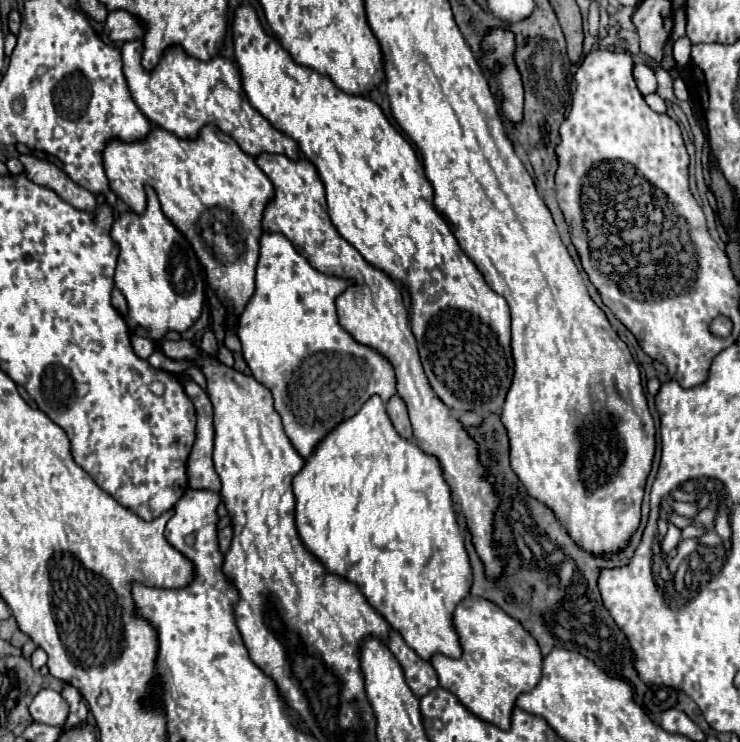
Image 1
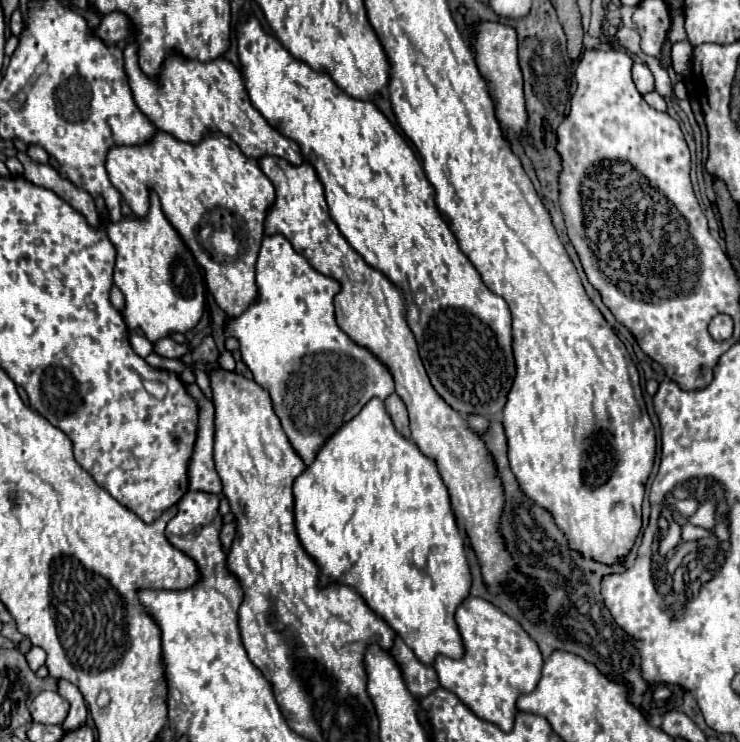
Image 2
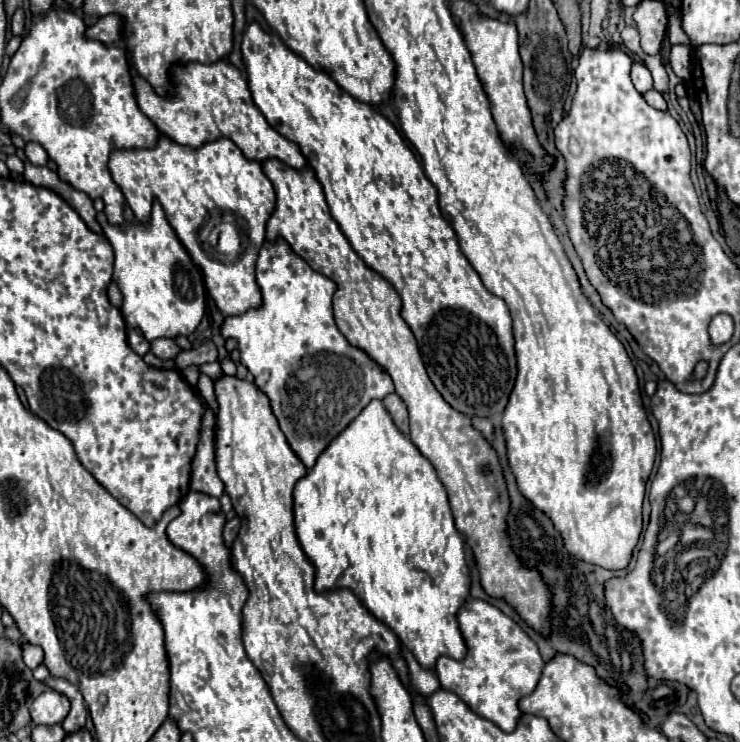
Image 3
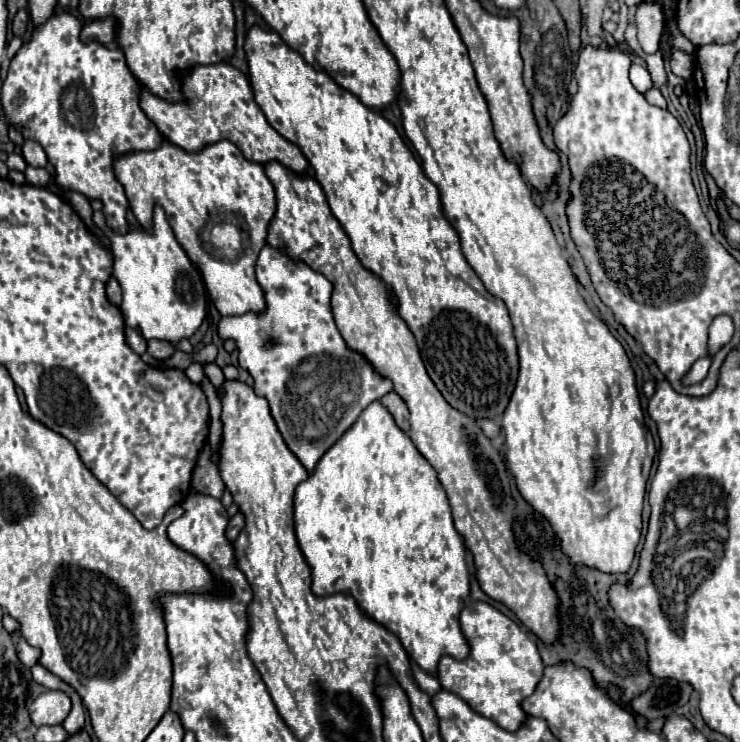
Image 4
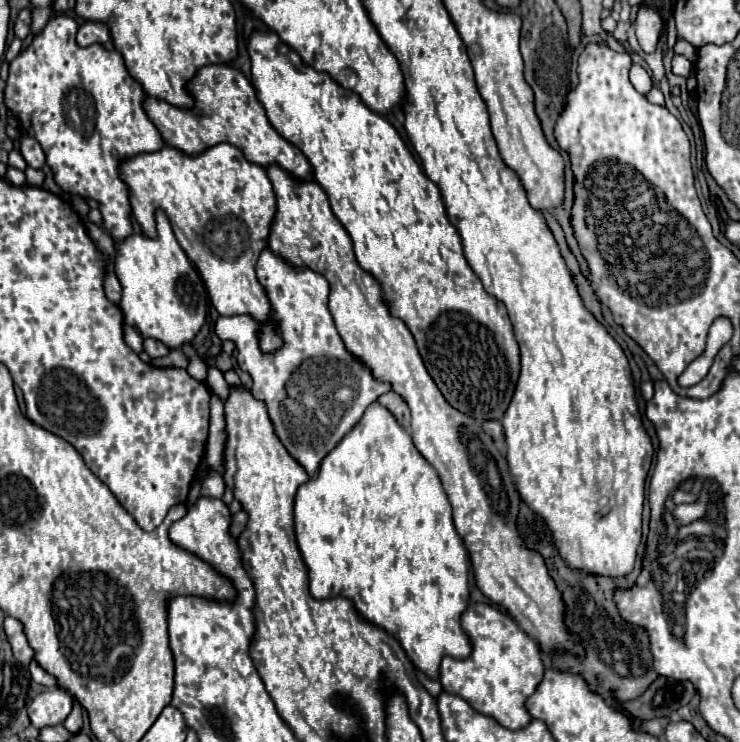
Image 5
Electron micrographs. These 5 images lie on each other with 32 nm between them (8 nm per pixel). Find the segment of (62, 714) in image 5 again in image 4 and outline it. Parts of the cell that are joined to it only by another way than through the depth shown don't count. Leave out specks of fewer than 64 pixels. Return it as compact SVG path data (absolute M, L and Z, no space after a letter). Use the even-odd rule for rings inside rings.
M46 690L30 704L30 718L34 726L62 724L68 712L70 712L70 698L58 690Z

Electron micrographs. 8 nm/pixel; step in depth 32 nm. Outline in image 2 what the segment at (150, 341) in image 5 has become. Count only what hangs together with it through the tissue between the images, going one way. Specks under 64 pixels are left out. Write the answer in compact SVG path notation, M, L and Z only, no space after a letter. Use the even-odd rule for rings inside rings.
M162 338L154 344L154 352L164 356L164 358L182 358L184 354L190 352L190 346L188 344L178 344L170 338Z

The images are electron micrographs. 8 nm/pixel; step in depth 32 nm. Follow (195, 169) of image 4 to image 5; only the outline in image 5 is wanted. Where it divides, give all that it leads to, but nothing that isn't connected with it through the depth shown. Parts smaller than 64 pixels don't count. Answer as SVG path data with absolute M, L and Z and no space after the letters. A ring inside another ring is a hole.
M228 142L210 146L196 156L164 146L158 152L126 158L118 168L122 182L128 186L132 214L142 226L142 232L154 236L154 208L162 208L184 252L196 264L214 308L222 316L250 314L256 320L266 320L270 302L254 270L262 248L268 244L270 224L276 214L276 196L266 170L248 162L244 154ZM218 228L234 228L240 242L228 242L224 248L218 246L212 238Z

